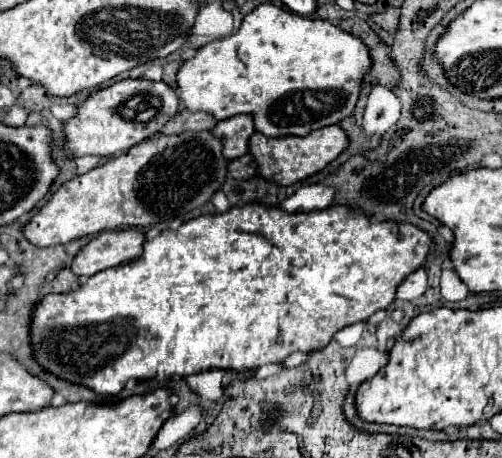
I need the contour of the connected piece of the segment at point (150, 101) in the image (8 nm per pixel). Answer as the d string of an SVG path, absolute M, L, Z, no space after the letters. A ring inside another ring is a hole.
M120 80L108 88L92 92L78 104L76 116L64 122L64 152L66 156L116 156L130 146L156 134L166 120L178 112L176 90L168 84L152 80Z

